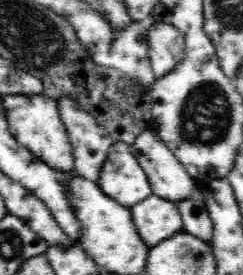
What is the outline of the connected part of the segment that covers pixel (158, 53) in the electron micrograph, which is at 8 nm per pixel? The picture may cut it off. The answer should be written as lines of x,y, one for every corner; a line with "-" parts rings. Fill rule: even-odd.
166,23
148,24
149,57
156,79
176,70
184,58
185,40
178,28

